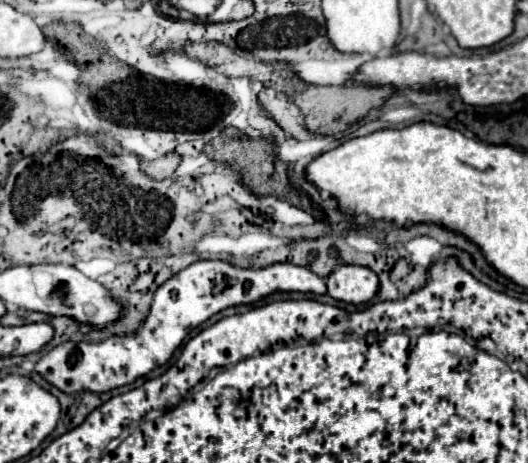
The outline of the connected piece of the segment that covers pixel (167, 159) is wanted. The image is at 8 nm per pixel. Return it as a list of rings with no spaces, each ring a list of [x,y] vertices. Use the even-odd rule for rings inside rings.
[[[169,152],[157,160],[143,160],[141,170],[147,176],[153,176],[155,180],[163,180],[163,178],[169,178],[179,164],[181,164],[181,156],[175,152]]]

